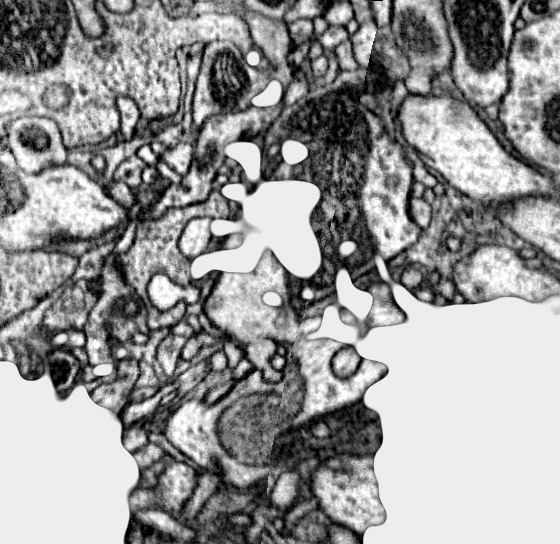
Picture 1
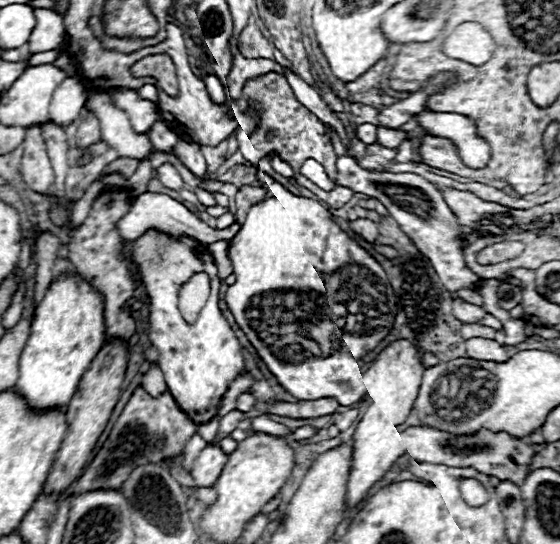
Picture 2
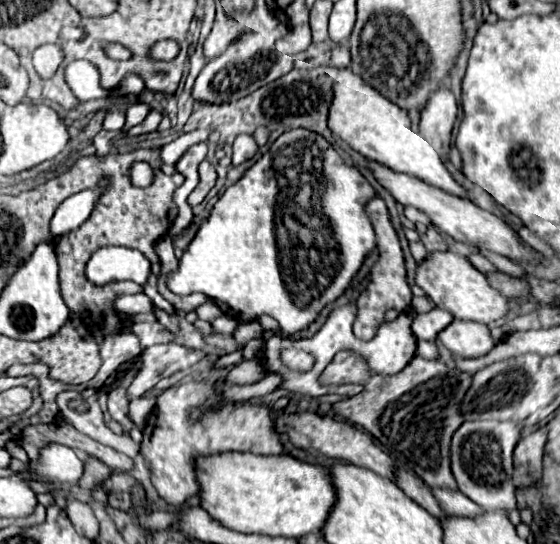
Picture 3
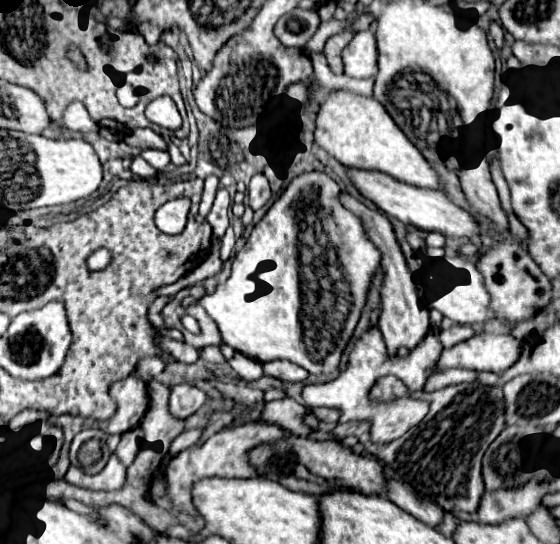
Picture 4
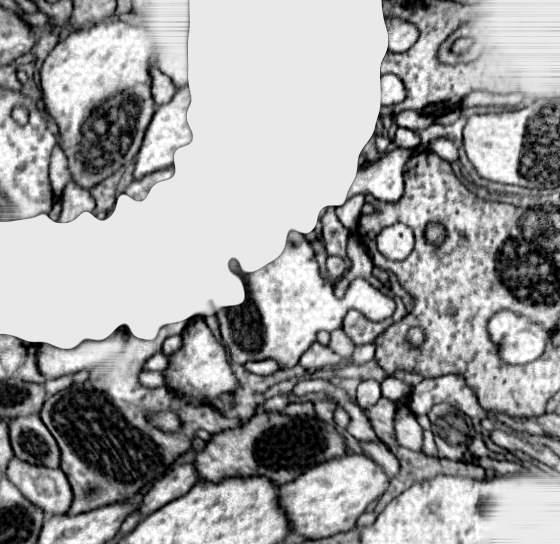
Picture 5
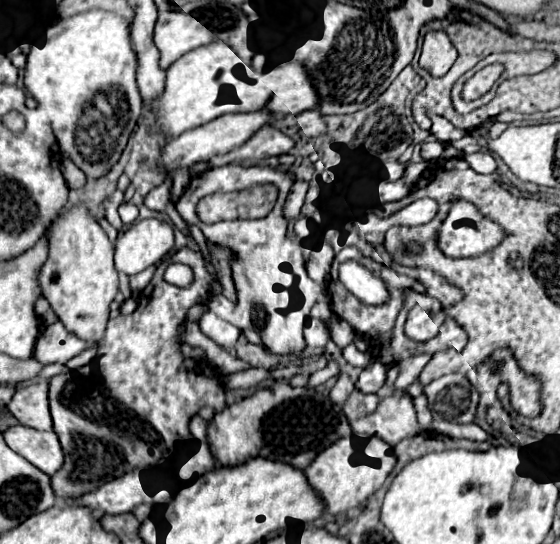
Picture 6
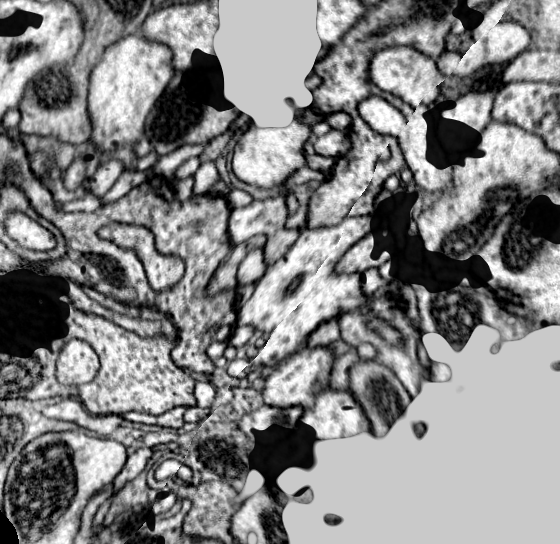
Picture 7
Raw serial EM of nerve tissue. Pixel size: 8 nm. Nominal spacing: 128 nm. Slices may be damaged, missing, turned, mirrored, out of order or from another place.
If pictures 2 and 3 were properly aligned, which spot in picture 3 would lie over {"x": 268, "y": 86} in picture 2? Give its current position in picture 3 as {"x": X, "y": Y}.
{"x": 86, "y": 248}

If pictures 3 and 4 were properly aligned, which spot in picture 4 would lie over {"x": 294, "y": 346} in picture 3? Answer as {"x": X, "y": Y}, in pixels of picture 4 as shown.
{"x": 313, "y": 385}

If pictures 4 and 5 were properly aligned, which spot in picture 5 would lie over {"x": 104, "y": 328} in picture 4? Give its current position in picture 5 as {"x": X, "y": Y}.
{"x": 443, "y": 322}

